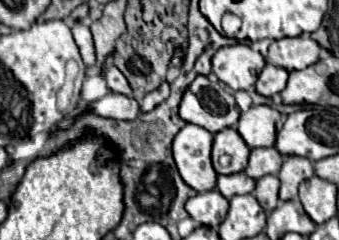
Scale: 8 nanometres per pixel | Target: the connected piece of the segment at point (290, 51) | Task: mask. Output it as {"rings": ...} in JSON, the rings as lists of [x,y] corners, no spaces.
{"rings":[[[301,34],[295,38],[281,38],[271,42],[267,52],[267,62],[279,68],[291,70],[303,70],[319,60],[321,46],[309,36]]]}

